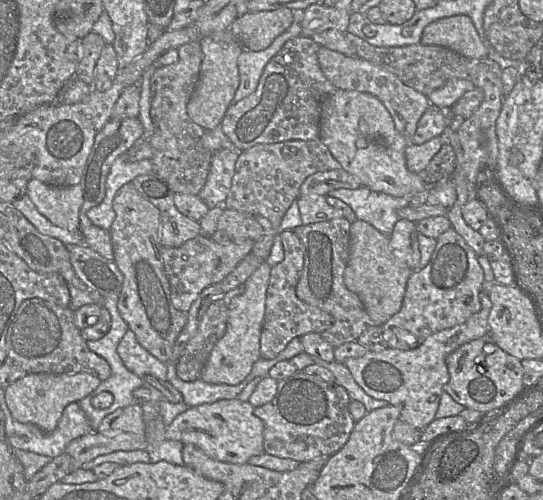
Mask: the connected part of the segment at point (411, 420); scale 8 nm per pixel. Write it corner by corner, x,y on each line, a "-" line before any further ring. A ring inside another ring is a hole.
481,291
479,301
481,309
466,322
428,336
414,349
399,350
388,347
382,351
368,351
360,358
348,358
344,365
369,396
400,407
400,420
424,430
435,419
444,385
449,381
446,358
463,344
479,339
489,332
488,316
492,303
487,291

